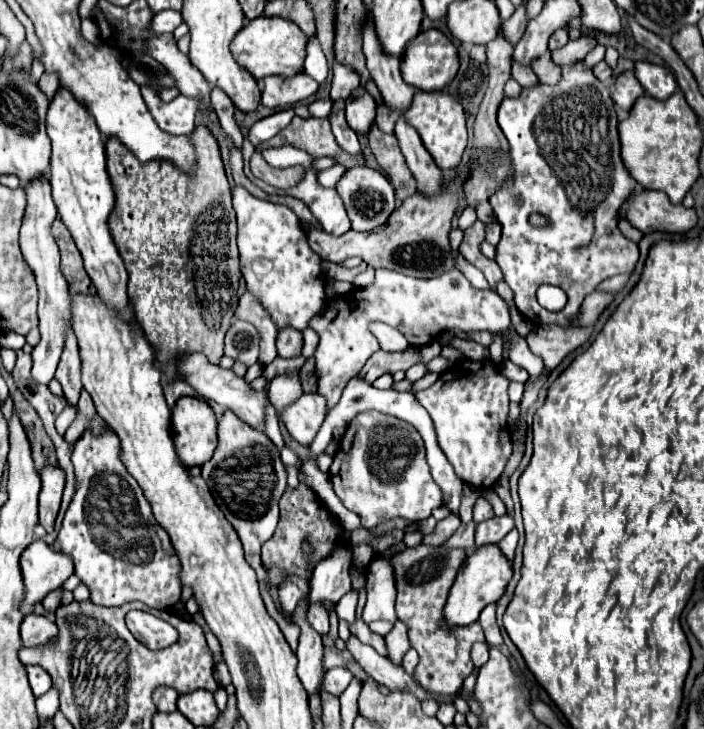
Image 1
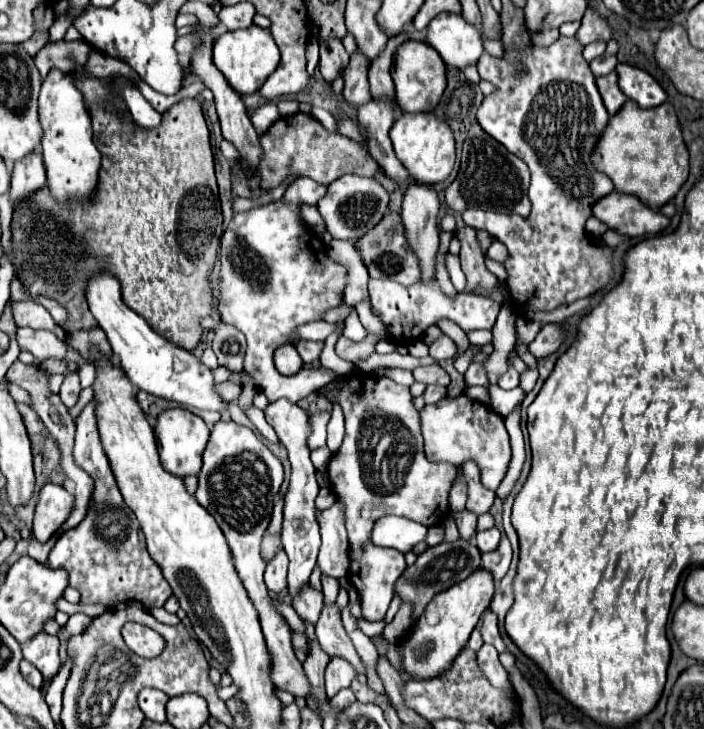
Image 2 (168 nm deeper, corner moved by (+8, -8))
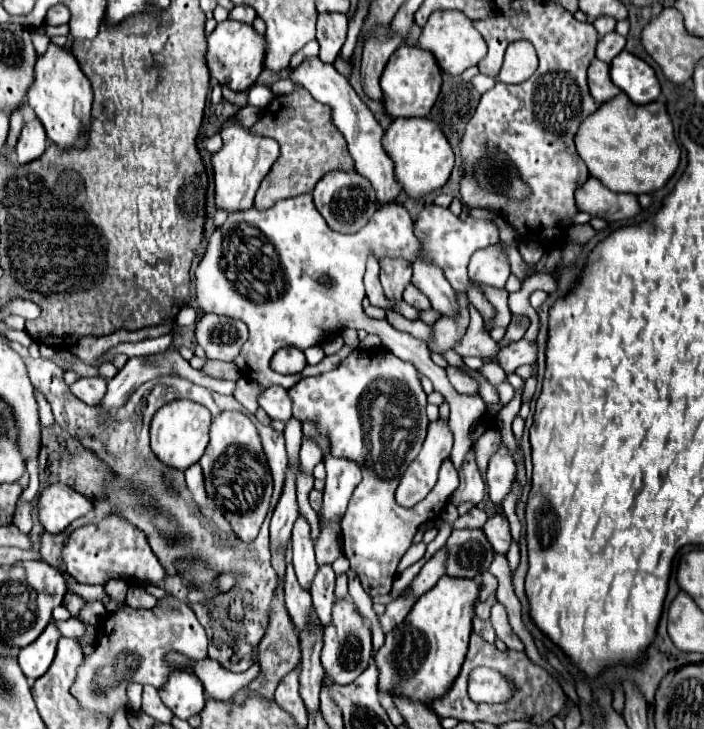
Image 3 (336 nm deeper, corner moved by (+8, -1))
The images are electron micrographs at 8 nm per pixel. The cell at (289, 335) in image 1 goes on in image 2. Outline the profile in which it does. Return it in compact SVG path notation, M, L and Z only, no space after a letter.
M284 344L274 352L274 364L280 374L296 374L302 368L302 358L292 344Z

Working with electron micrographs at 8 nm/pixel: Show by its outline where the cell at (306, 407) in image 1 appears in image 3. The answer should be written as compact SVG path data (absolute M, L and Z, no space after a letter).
M272 385L264 389L258 397L258 403L268 413L270 419L288 421L292 417L292 401L288 397L288 391L280 385Z

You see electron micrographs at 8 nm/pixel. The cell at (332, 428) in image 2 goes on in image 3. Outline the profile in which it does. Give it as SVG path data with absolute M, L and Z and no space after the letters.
M326 457L324 465L326 465L326 487L324 487L322 517L330 521L346 513L350 495L354 487L362 481L362 471L350 459Z

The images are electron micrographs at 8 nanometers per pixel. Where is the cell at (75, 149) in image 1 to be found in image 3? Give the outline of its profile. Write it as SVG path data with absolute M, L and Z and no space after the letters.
M50 41L44 55L38 55L34 65L34 81L28 91L28 105L34 109L36 117L42 121L48 139L62 149L84 147L86 131L90 127L92 109L92 89L88 77L82 73L76 57Z

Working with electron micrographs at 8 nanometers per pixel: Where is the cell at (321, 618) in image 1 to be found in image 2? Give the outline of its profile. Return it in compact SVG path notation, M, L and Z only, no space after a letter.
M306 588L306 592L302 592L302 600L298 600L298 604L292 604L292 606L304 622L316 624L322 612L322 592Z

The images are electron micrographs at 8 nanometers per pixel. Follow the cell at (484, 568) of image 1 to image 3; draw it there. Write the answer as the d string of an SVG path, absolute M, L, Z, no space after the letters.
M444 575L434 589L422 595L402 625L386 633L384 645L374 653L378 669L378 691L402 695L412 701L426 703L448 693L450 683L460 673L472 633L474 601L480 585L476 581L454 579Z

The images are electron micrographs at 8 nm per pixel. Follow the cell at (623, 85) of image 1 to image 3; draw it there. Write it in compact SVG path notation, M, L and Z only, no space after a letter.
M592 59L590 67L588 67L588 87L590 87L590 95L594 97L596 103L608 101L610 97L616 97L620 93L620 89L610 81L610 73L608 73L608 63L600 61L600 59Z

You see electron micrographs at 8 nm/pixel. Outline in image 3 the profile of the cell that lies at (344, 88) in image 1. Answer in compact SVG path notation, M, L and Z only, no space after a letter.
M320 13L318 15L318 33L316 41L320 43L320 59L326 63L334 63L340 55L340 49L346 41L348 17L342 13Z

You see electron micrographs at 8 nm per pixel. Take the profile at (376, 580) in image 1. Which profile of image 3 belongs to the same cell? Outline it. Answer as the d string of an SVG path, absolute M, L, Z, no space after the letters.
M358 349L336 369L306 377L288 393L294 417L300 423L316 423L320 433L330 441L330 453L352 459L362 469L362 483L354 489L342 519L344 555L350 559L350 567L358 573L368 595L386 595L392 589L398 561L412 545L418 527L438 517L440 507L444 509L458 487L458 471L448 458L443 461L438 481L424 501L406 509L394 499L400 477L418 455L428 429L426 393L420 385L420 373L410 361L402 361L384 349Z

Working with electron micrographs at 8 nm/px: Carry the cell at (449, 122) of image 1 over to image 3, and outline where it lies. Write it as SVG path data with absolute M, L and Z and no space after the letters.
M426 117L394 119L384 133L382 147L394 161L396 181L400 183L402 191L406 191L406 195L412 199L420 199L432 191L442 189L454 167L454 153L448 139L444 137L442 129L438 129L438 125L434 125L434 121Z

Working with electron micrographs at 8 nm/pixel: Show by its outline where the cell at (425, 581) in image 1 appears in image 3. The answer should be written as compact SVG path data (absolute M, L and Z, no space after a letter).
M460 529L452 531L448 543L448 575L464 577L464 579L476 579L484 571L488 571L494 549L488 543L482 529Z

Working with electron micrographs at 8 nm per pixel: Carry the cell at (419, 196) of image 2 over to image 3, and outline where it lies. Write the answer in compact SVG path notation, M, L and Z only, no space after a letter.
M418 255L418 259L412 263L412 269L414 269L412 285L416 285L430 299L432 309L442 317L456 317L458 315L456 291L450 287L444 273L436 265L426 263L422 255Z

